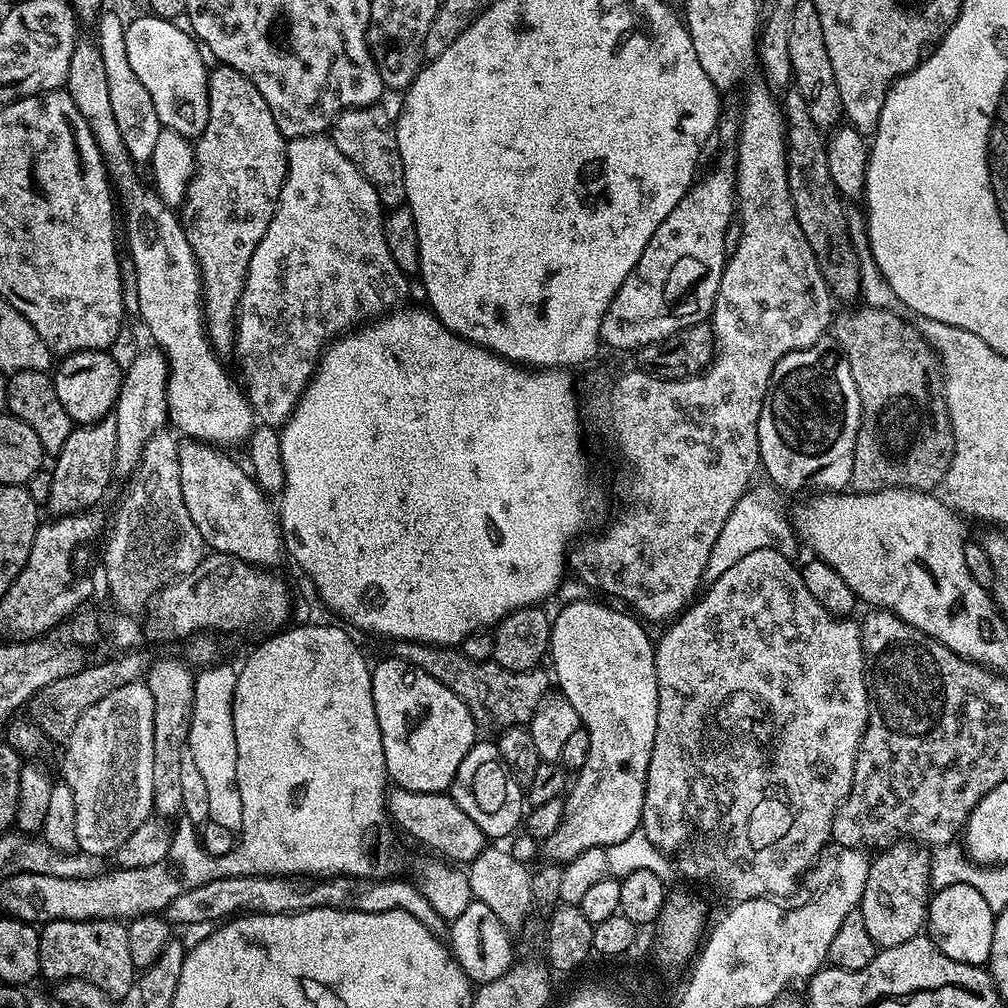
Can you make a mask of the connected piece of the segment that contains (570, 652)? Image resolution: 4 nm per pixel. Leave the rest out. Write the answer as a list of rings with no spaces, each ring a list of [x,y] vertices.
[[[576,600],[552,620],[550,672],[555,683],[560,683],[559,695],[574,706],[590,738],[590,754],[575,773],[576,785],[571,785],[564,800],[564,817],[558,830],[542,844],[552,862],[573,860],[582,850],[608,849],[641,827],[646,774],[658,722],[656,650],[645,625],[635,615],[616,608]]]

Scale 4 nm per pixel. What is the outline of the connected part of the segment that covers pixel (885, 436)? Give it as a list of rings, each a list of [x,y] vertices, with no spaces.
[[[860,306],[857,312],[844,312],[841,316],[839,313],[834,320],[834,339],[844,357],[850,362],[850,374],[854,374],[854,386],[858,386],[860,399],[860,429],[854,446],[854,466],[850,485],[853,492],[881,492],[887,488],[911,488],[914,492],[932,492],[939,484],[941,487],[945,483],[954,454],[954,434],[944,400],[944,375],[941,372],[940,358],[935,349],[924,340],[915,323],[907,324],[902,317],[896,315],[898,314],[895,311]]]

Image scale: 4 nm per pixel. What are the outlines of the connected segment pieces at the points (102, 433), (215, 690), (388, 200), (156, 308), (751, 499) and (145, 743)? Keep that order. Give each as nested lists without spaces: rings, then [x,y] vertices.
[[[86,424],[73,427],[66,442],[55,453],[56,465],[50,471],[50,494],[46,501],[47,507],[53,508],[56,514],[80,514],[83,508],[92,508],[103,496],[112,480],[112,463],[116,460],[118,445],[115,431],[108,432],[104,426]]]
[[[208,666],[204,672],[195,677],[196,685],[190,701],[190,719],[188,722],[187,755],[191,767],[200,776],[200,784],[204,787],[208,803],[208,820],[218,826],[239,833],[242,826],[242,802],[236,793],[233,777],[220,764],[231,765],[234,760],[232,747],[232,705],[230,697],[234,683],[233,669]]]
[[[380,106],[347,108],[332,121],[330,138],[336,143],[338,150],[342,150],[342,154],[346,154],[350,162],[354,162],[362,178],[366,178],[366,182],[376,188],[380,203],[385,209],[398,208],[405,203],[404,167],[398,154],[396,126],[391,115],[388,117]]]
[[[84,40],[76,44],[70,58],[66,91],[74,100],[74,106],[82,112],[82,117],[86,118],[90,130],[93,131],[93,136],[104,156],[104,164],[111,183],[114,185],[119,207],[121,209],[124,207],[124,220],[128,223],[129,228],[128,248],[132,251],[130,266],[136,275],[138,306],[135,311],[140,315],[140,320],[144,323],[149,338],[153,340],[151,343],[163,353],[167,360],[168,377],[164,384],[164,396],[167,406],[166,416],[167,419],[169,416],[173,424],[171,427],[175,431],[180,430],[187,439],[214,446],[224,446],[220,444],[232,444],[240,439],[240,441],[247,439],[254,428],[256,419],[252,415],[252,408],[249,406],[241,387],[234,386],[229,376],[224,373],[224,368],[220,365],[219,358],[216,357],[218,355],[217,349],[206,331],[206,313],[202,307],[200,267],[196,264],[196,255],[192,253],[192,247],[184,233],[181,217],[177,213],[175,216],[163,204],[165,201],[155,191],[152,193],[140,181],[140,176],[136,173],[135,166],[132,165],[133,157],[130,155],[128,147],[124,145],[120,127],[117,119],[114,118],[113,106],[109,98],[108,79],[105,76],[104,55],[98,46],[95,47],[88,42],[84,43]]]
[[[749,487],[744,496],[734,506],[730,518],[726,518],[726,526],[722,526],[722,534],[718,534],[718,542],[714,542],[714,550],[710,550],[710,562],[704,571],[709,581],[718,579],[734,562],[746,558],[759,548],[779,548],[788,550],[794,541],[794,528],[788,520],[775,508],[777,493],[771,487],[756,488]]]
[[[147,683],[127,684],[94,702],[71,725],[66,736],[68,746],[64,754],[63,783],[74,798],[76,811],[76,847],[81,853],[88,853],[99,858],[115,853],[119,844],[132,833],[138,823],[138,815],[146,808],[146,802],[152,798],[152,773],[144,770],[141,774],[136,767],[140,760],[144,766],[152,762],[152,713],[156,711],[154,698],[150,694]]]

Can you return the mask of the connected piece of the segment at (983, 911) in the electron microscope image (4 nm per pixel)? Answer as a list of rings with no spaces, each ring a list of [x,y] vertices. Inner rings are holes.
[[[958,884],[939,889],[928,901],[927,935],[954,962],[984,966],[991,961],[996,916],[974,886]]]

